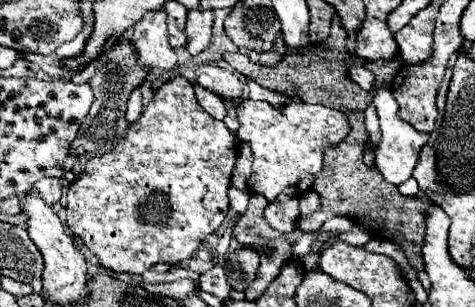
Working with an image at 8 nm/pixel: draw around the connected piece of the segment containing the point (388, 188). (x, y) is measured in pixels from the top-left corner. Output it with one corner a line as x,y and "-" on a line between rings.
345,112
351,132
341,140
341,144
327,146
323,150
323,168
313,182
313,190
321,198
321,210
327,216
347,216
363,230
369,230
373,238
385,238
397,242
405,252
411,266
419,272
423,270
421,244
425,236
425,214
431,208
431,200
419,192
413,198
401,196
397,186
389,184
377,168
367,168
361,158
361,142
369,142
369,132
365,128
363,112

